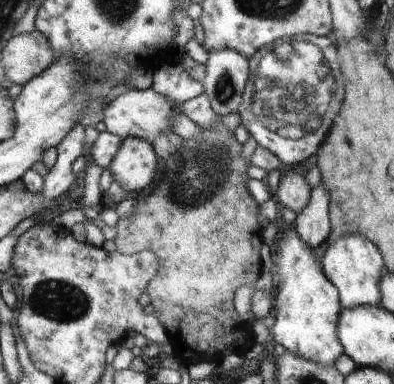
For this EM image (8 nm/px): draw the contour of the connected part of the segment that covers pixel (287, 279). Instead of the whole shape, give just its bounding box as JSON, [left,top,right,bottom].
[265,226,343,367]

